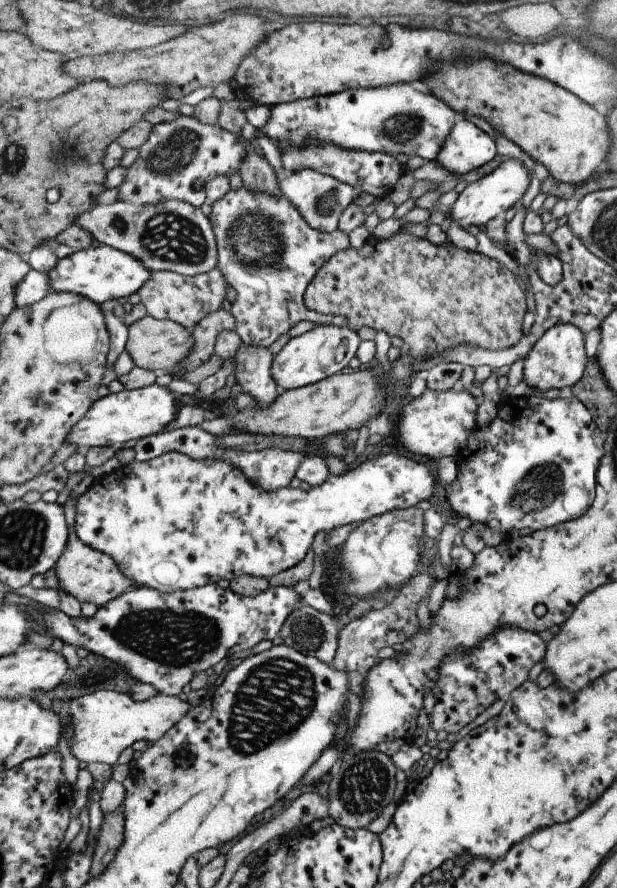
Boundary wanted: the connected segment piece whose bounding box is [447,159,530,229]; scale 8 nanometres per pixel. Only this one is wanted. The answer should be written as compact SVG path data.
M514 159L502 162L491 174L469 183L458 195L456 202L447 210L448 216L463 229L468 226L482 226L494 217L502 216L524 196L530 184L528 169Z

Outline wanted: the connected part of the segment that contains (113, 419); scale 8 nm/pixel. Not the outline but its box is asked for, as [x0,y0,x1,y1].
[65,385,180,450]

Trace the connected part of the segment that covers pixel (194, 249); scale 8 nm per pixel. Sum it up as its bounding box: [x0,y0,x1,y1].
[74,200,219,277]

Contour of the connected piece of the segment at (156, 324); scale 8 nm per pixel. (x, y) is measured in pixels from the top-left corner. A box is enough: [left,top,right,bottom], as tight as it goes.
[125,315,194,370]

